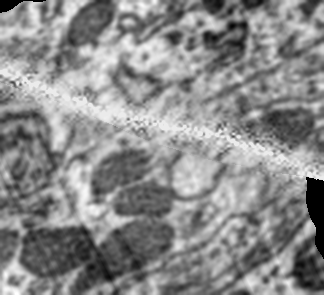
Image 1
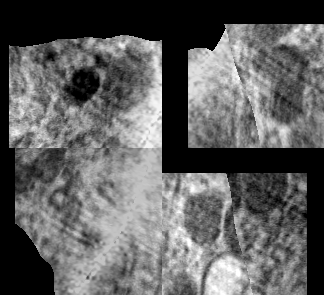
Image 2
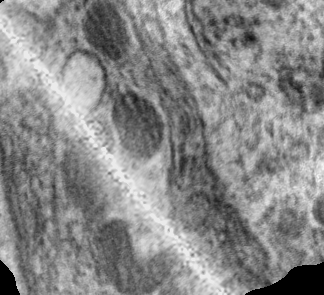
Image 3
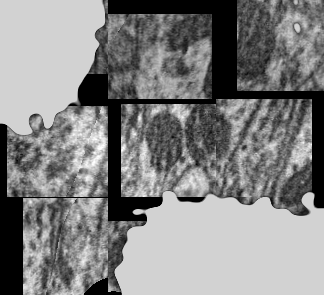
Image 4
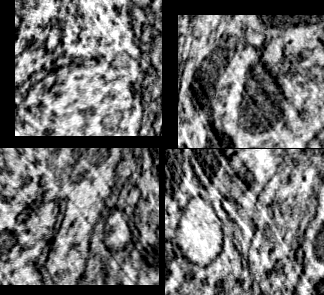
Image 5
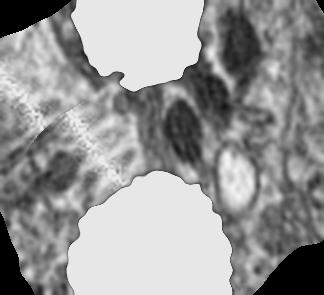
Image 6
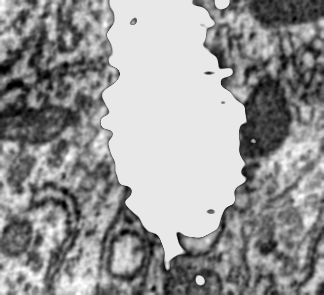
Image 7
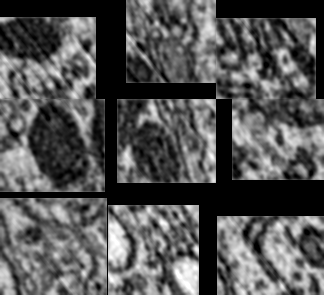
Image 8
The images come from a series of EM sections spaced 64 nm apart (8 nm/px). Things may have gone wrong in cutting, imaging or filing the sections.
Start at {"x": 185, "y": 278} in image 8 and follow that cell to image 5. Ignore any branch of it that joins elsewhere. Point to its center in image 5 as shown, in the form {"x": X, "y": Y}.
{"x": 118, "y": 232}

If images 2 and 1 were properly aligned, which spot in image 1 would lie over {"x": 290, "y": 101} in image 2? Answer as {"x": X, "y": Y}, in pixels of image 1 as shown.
{"x": 80, "y": 255}

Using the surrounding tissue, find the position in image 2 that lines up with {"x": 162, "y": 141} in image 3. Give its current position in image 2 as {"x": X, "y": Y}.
{"x": 185, "y": 199}

